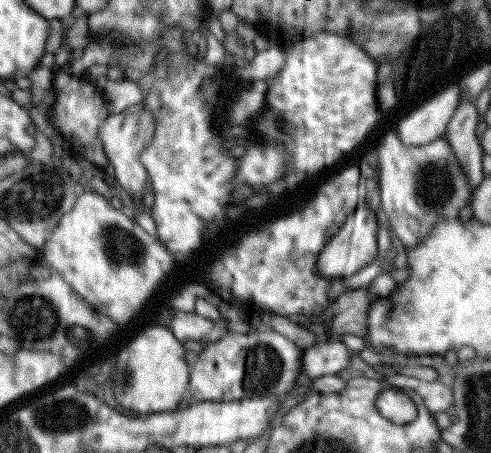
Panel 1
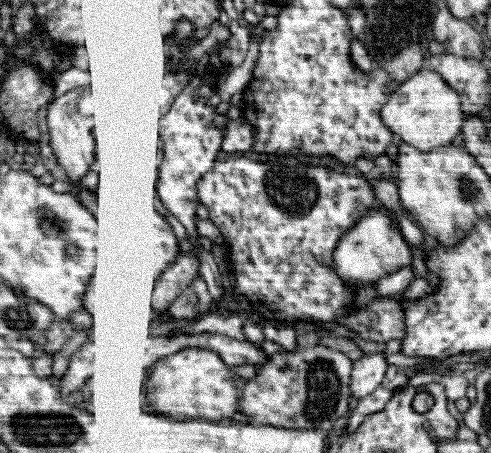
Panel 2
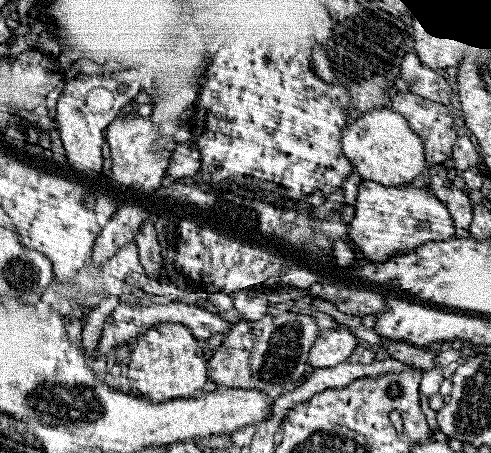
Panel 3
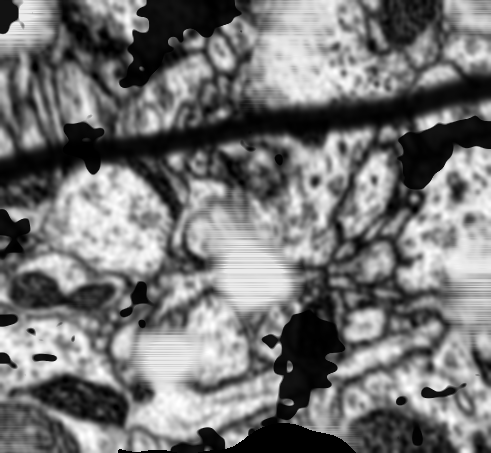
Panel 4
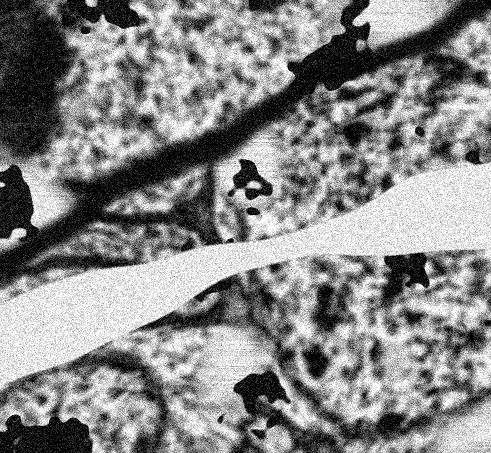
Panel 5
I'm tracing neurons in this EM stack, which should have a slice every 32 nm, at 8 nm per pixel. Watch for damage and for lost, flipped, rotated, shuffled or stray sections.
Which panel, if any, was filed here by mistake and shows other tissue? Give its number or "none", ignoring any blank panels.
5

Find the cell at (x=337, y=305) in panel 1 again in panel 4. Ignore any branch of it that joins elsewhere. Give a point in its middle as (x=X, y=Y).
(x=375, y=259)

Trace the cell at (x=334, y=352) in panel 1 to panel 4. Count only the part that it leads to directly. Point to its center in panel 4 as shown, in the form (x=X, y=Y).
(x=366, y=322)

